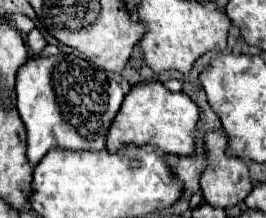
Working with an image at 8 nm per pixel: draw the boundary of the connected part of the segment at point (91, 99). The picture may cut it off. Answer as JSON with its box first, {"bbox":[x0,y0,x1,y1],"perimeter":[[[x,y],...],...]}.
{"bbox":[16,55,124,167],"perimeter":[[[76,55],[30,57],[16,77],[16,107],[28,131],[28,161],[32,167],[52,149],[64,147],[74,151],[102,151],[106,133],[120,111],[124,91],[102,69],[92,67]]]}

